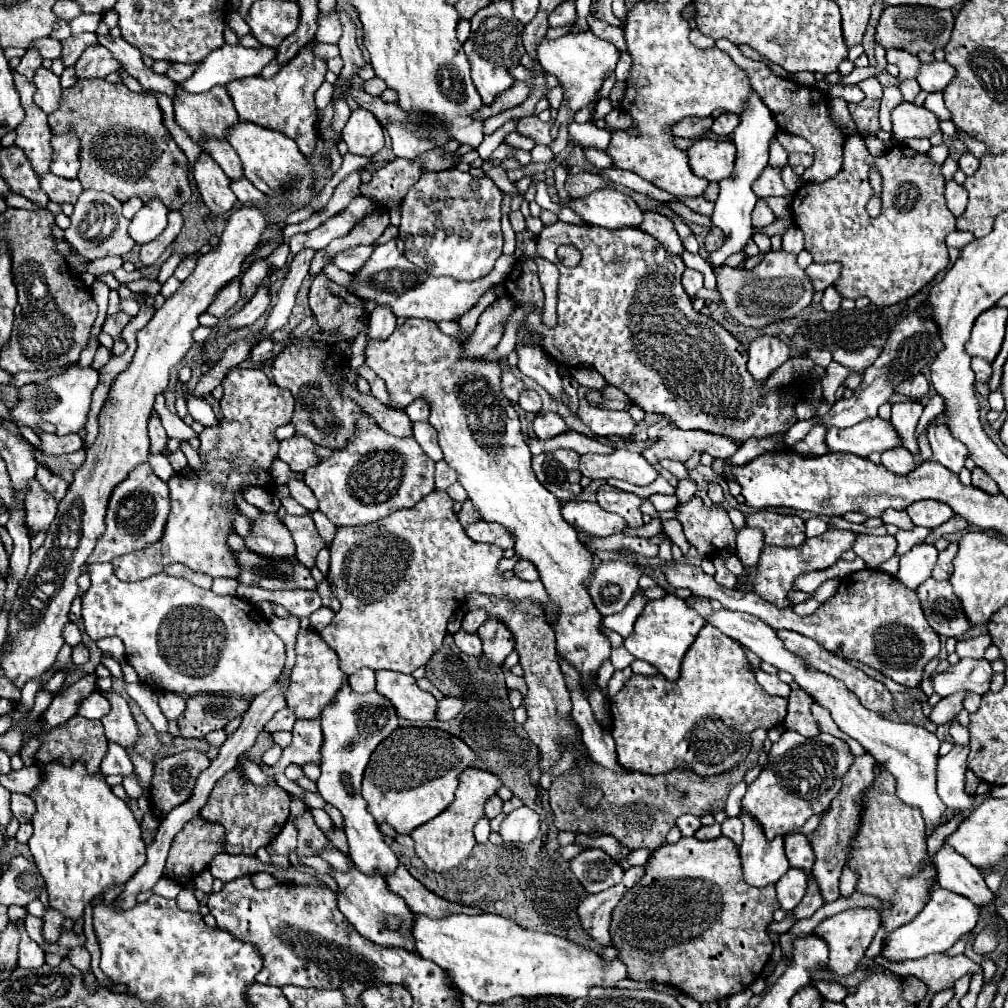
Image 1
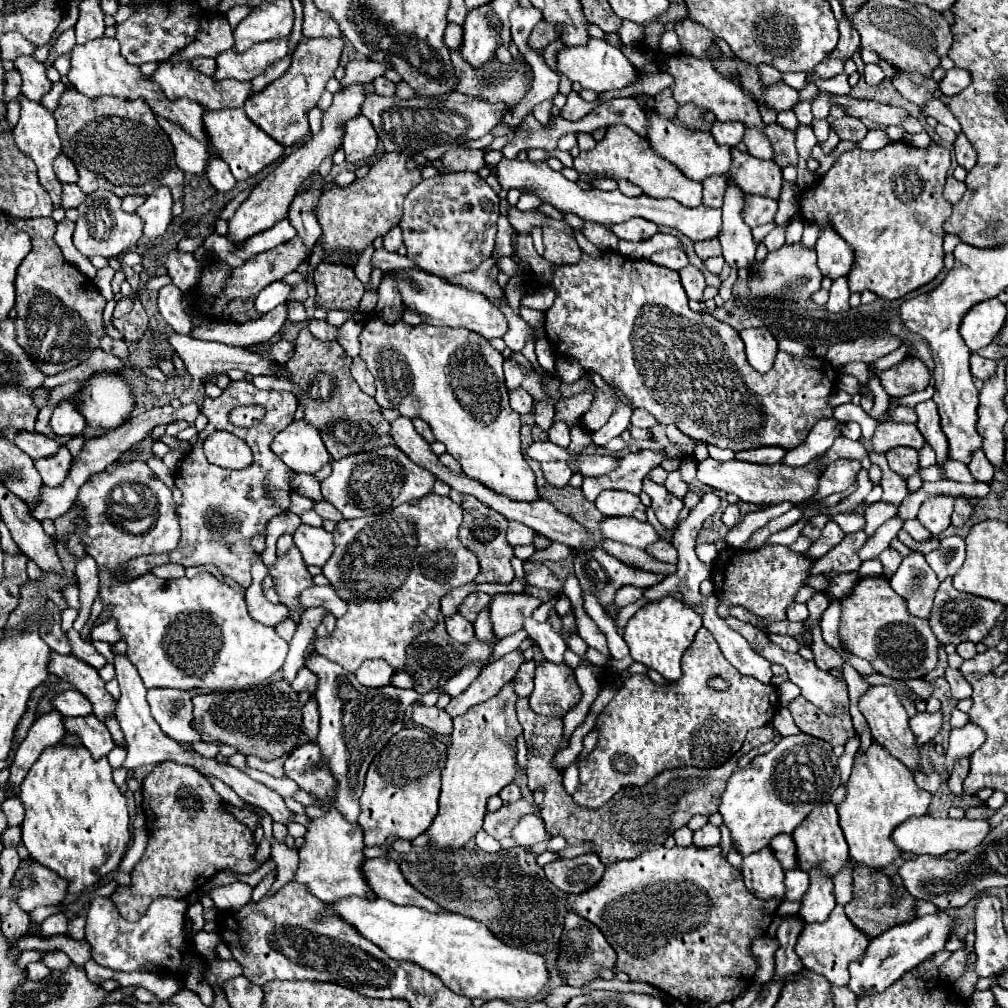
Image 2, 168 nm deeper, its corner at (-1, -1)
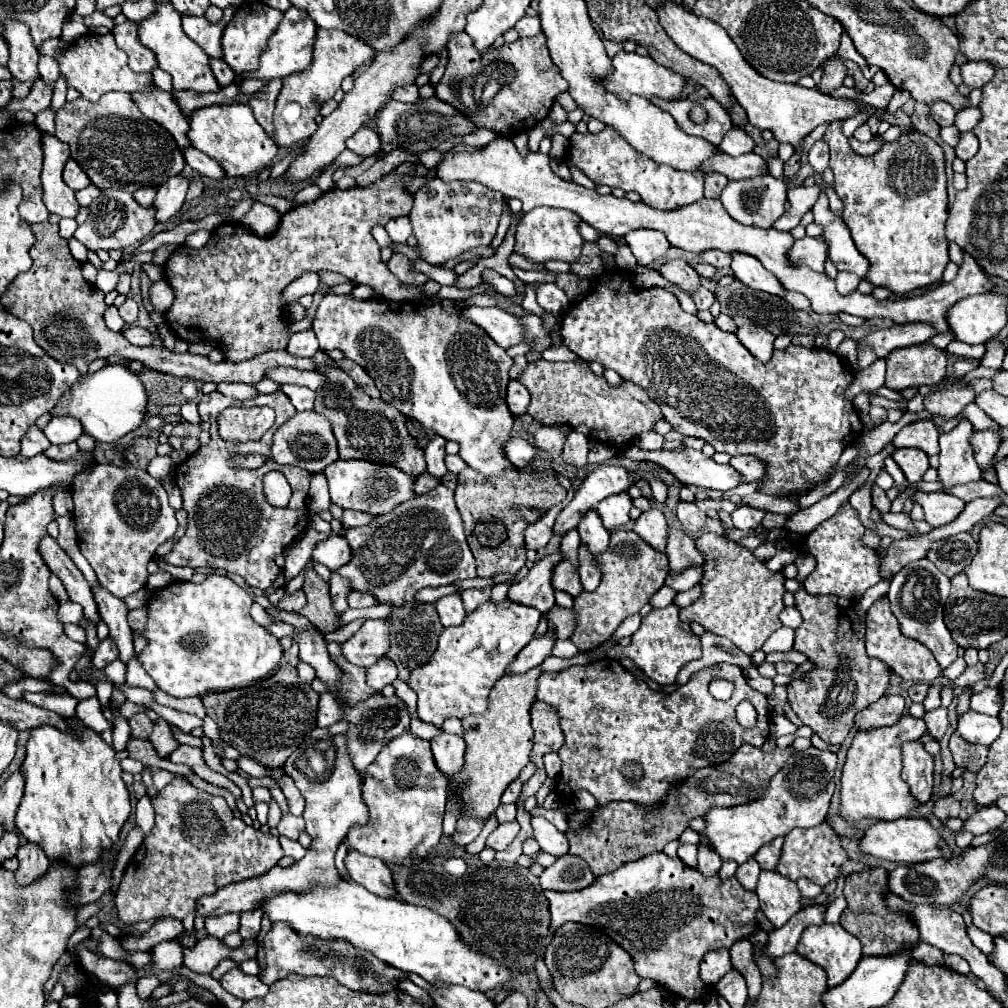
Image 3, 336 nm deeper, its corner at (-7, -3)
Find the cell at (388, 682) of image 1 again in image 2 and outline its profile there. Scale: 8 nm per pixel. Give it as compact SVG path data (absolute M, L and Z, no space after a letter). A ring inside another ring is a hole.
M415 704L413 706L413 720L425 728L431 728L435 734L441 734L441 736L451 736L451 732L453 732L451 716L445 710L439 710L435 706L425 708L421 704Z

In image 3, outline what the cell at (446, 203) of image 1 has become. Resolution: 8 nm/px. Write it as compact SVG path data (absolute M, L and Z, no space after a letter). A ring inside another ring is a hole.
M431 178L415 192L415 204L409 212L413 236L417 238L419 258L441 266L453 258L459 258L467 250L491 246L501 212L503 196L479 182L443 182L441 178Z

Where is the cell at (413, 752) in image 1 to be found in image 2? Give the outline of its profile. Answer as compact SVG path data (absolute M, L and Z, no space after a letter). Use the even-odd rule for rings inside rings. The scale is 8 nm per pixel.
M403 728L373 758L365 778L363 796L359 798L359 824L363 828L365 846L391 848L397 838L413 840L427 832L437 816L445 754L447 746L435 736L429 736L423 728Z

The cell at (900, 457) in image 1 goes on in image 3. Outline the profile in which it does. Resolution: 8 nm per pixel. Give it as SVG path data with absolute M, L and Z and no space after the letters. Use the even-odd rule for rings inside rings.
M897 448L891 458L897 462L897 466L903 470L905 478L909 480L909 484L917 484L923 474L927 472L929 468L929 462L927 462L927 454L917 450L917 448Z

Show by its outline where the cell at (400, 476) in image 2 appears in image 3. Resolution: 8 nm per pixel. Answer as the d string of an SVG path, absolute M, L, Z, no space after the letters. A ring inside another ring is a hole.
M337 460L335 464L325 468L325 476L329 480L331 500L337 506L359 510L359 512L365 512L371 516L387 514L401 502L415 498L415 488L413 488L415 478L395 466L375 464L375 462L367 462L367 460Z

